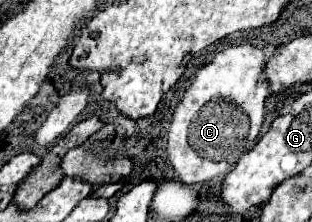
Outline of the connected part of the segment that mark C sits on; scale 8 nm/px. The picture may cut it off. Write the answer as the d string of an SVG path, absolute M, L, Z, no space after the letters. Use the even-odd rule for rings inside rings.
M228 47L194 75L168 131L168 157L182 183L204 183L226 175L244 153L254 149L264 121L264 101L270 91L266 83L260 83L264 59L266 55L258 47Z

